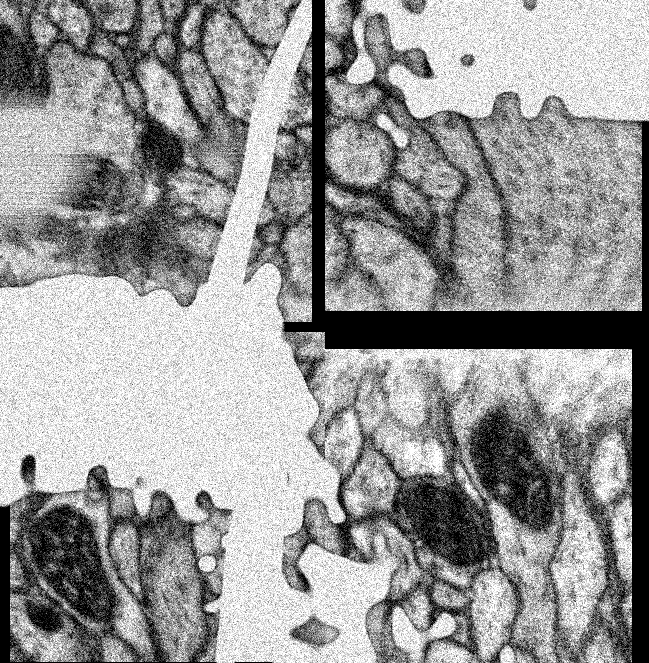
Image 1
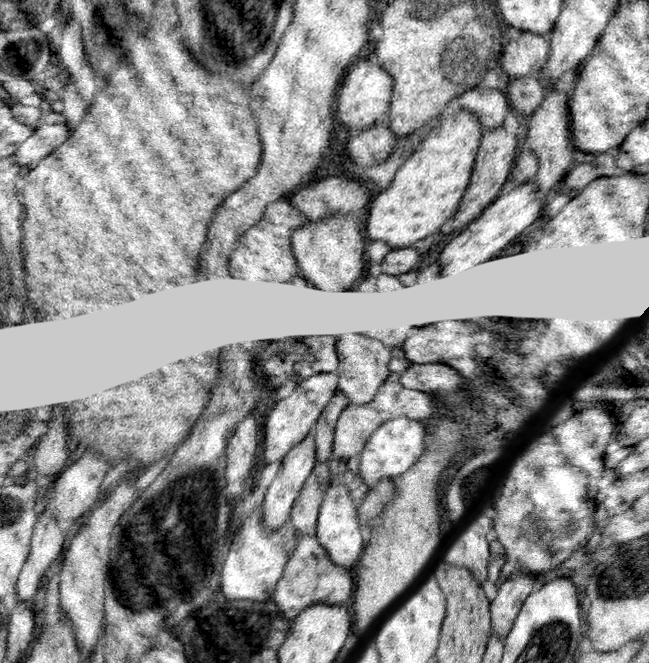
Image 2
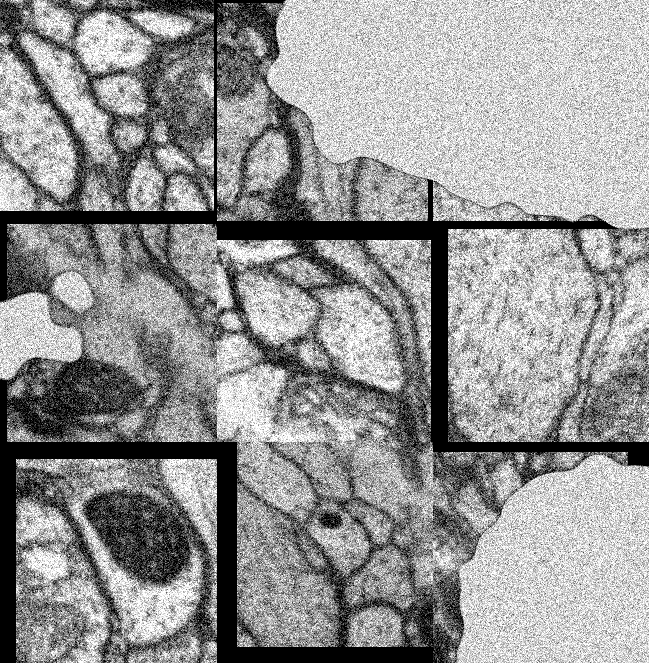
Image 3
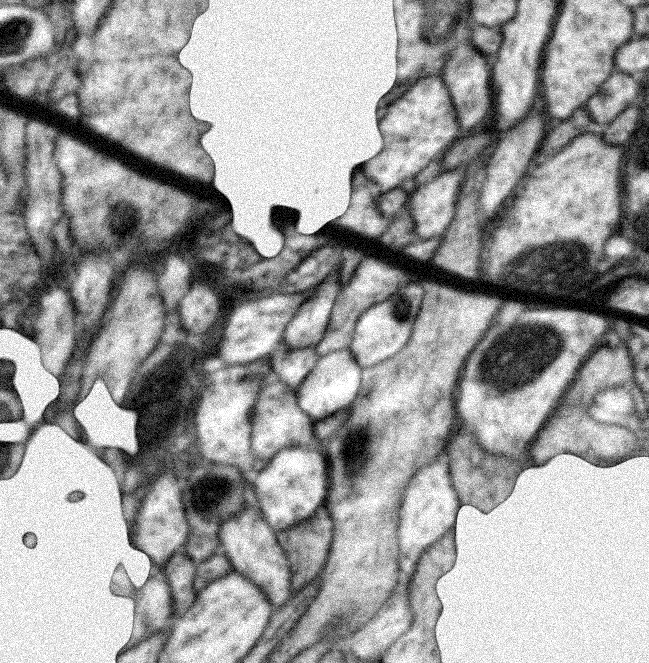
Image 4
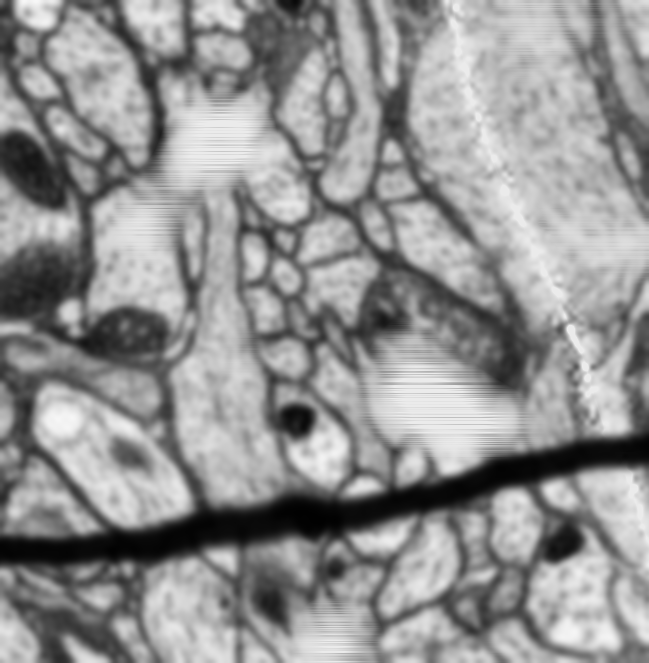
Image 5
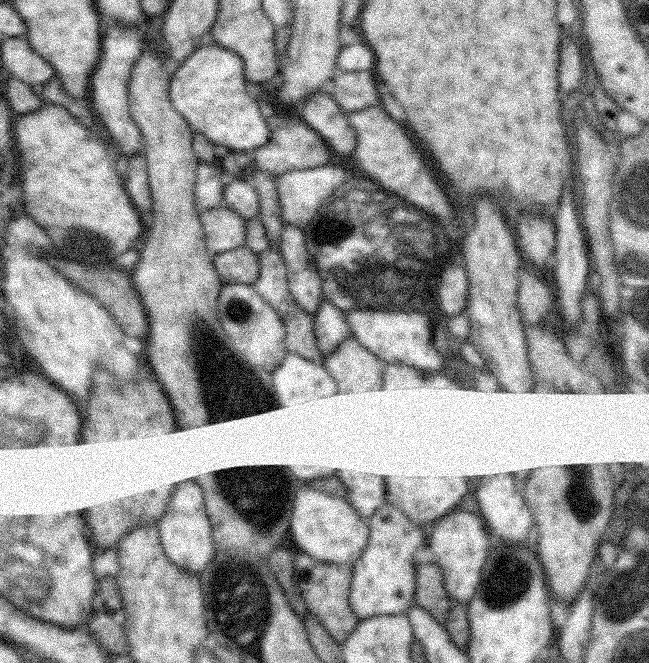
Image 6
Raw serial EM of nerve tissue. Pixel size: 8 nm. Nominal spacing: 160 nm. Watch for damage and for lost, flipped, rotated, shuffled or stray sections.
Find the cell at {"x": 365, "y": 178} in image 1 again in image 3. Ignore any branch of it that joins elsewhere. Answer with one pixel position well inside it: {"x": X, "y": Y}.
{"x": 278, "y": 314}

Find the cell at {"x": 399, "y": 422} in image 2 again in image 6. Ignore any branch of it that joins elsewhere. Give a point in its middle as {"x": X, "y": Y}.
{"x": 258, "y": 332}

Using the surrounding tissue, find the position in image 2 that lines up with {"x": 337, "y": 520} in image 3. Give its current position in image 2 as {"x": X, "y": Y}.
{"x": 336, "y": 485}

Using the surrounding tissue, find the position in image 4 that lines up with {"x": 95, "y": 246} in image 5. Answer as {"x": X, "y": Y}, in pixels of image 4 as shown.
{"x": 608, "y": 189}

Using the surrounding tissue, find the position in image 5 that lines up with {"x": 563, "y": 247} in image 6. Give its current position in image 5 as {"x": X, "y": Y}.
{"x": 622, "y": 329}

